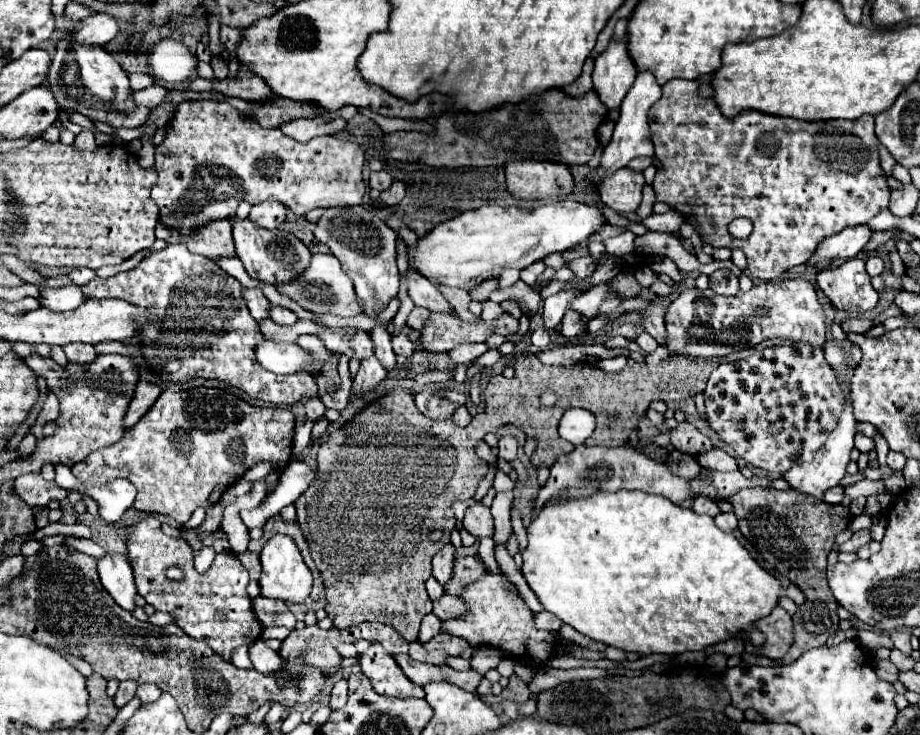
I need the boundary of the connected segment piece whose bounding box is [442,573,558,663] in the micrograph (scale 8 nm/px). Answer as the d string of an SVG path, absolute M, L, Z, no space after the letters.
M486 573L480 581L468 585L462 593L462 599L468 603L468 613L460 619L450 619L442 623L442 631L452 633L456 637L468 639L472 647L478 645L490 645L506 655L512 655L514 659L526 659L526 663L546 663L554 651L556 643L556 631L538 631L534 629L534 615L526 607L524 601L514 599L506 585L502 583L504 575L492 575Z

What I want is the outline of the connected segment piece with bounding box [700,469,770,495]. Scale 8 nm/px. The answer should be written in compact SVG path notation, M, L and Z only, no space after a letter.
M702 469L700 477L706 477L714 483L720 495L732 495L744 487L770 487L770 479L766 477L744 477L740 471L730 471L730 473L720 473L720 471L708 471Z

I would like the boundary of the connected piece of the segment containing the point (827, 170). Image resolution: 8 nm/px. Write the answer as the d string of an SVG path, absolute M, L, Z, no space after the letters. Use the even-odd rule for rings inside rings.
M672 79L666 85L662 85L662 97L656 101L656 105L648 113L650 121L650 133L652 133L652 143L654 143L654 157L662 167L656 167L656 177L654 177L654 191L656 199L666 203L668 207L676 209L686 217L688 223L696 227L704 243L710 243L712 247L728 247L728 249L742 249L748 257L748 271L756 279L780 279L788 269L796 265L808 263L808 259L814 255L816 245L834 233L840 233L846 227L856 227L864 225L868 219L878 215L888 207L890 201L890 187L886 183L886 173L880 167L880 157L878 157L878 137L874 135L874 117L872 115L862 115L856 121L844 121L844 119L830 119L830 121L816 121L816 123L806 123L806 121L794 121L790 117L774 117L774 115L764 115L758 111L742 111L738 117L728 119L720 113L720 109L714 105L714 99L700 99L698 97L698 83L688 81L688 79ZM736 217L746 217L752 221L754 229L750 237L746 239L736 239L730 235L728 225Z

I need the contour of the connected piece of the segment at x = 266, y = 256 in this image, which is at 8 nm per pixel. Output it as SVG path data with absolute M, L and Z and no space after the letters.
M234 221L234 245L236 245L236 255L246 267L246 273L252 279L258 279L260 283L270 283L270 285L284 285L290 281L296 281L302 277L306 271L306 265L310 265L310 249L298 241L292 233L288 231L268 231L268 229L258 229L252 221Z

